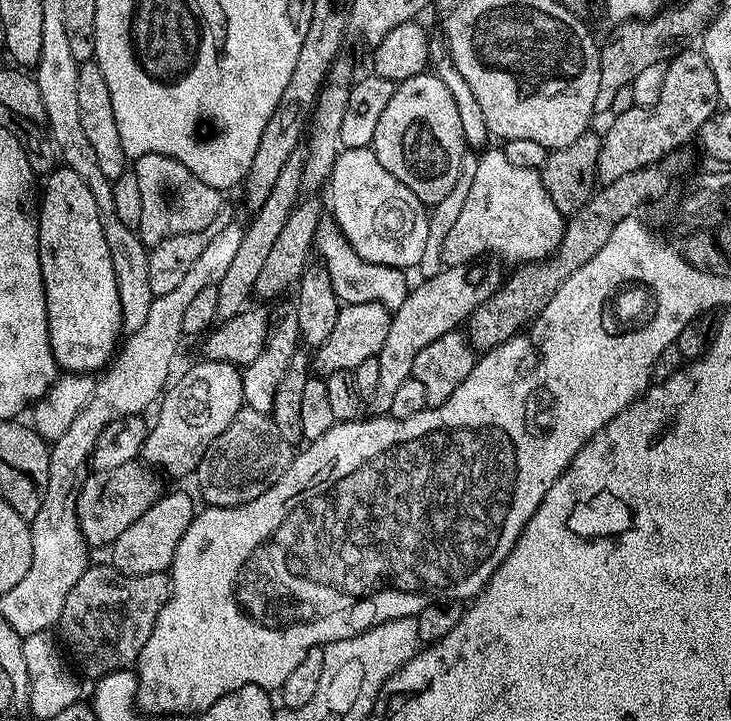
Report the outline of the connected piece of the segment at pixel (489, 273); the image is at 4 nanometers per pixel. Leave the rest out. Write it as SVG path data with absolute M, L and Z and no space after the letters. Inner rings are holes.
M479 263L450 264L441 267L441 272L428 276L420 285L409 291L406 302L392 312L390 330L386 330L386 342L382 342L382 350L378 358L378 386L374 394L366 402L366 408L372 416L383 416L388 413L392 400L402 387L402 382L412 379L414 358L430 342L442 338L442 334L457 331L467 321L470 314L500 289L502 275L499 263L488 264L479 268ZM497 264L497 265L496 265Z

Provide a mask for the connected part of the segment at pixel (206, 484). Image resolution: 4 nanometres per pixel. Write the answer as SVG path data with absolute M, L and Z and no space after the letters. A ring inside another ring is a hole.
M244 406L237 412L234 422L230 422L230 426L226 426L226 430L214 438L196 468L194 481L200 487L200 496L205 500L205 505L233 508L258 498L258 494L266 494L266 490L270 490L270 486L282 478L293 455L293 445L278 434L278 426L274 426L271 415Z

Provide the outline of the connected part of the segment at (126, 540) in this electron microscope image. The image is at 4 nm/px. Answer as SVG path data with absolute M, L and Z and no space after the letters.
M172 492L161 495L159 500L138 518L110 545L111 563L119 572L128 576L145 576L151 572L168 572L172 566L172 559L178 550L178 542L182 542L182 534L186 534L186 526L196 516L197 505L192 505L192 500L184 492Z

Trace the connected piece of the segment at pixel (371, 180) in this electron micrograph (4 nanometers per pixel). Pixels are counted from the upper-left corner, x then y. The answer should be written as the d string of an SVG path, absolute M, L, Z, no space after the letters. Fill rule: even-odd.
M348 146L337 152L326 191L331 219L340 227L358 258L405 270L411 270L423 258L428 248L429 209L410 186L398 182L378 162L371 147Z

